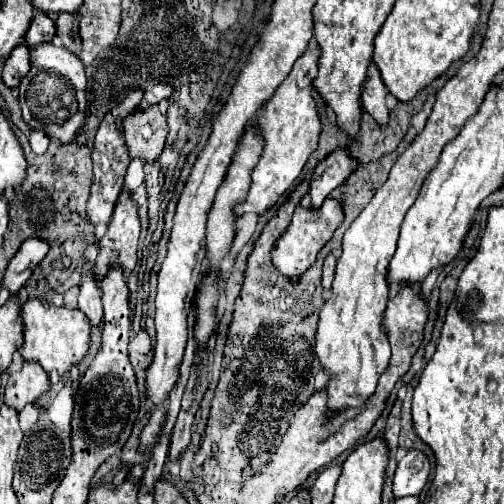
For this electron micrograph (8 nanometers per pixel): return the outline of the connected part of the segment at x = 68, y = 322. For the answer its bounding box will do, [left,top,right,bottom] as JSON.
[18,298,90,376]

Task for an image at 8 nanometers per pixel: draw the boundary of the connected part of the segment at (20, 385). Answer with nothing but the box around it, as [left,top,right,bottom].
[4,362,50,410]

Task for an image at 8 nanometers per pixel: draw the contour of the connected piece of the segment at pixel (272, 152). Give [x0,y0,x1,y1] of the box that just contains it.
[236,42,322,216]

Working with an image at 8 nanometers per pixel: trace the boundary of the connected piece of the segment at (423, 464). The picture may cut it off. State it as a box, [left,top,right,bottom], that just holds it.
[392,450,430,498]

